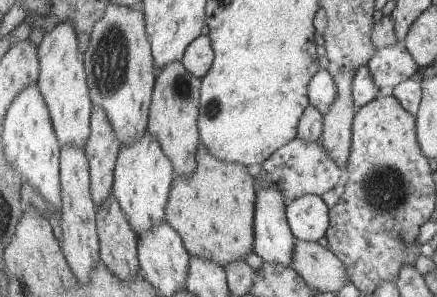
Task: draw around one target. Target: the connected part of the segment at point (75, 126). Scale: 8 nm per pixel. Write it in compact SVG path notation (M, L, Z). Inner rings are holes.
M61 21L61 25L45 33L38 47L40 80L37 84L44 94L53 127L62 147L65 145L86 147L91 135L91 115L95 111L95 106L91 103L91 95L87 91L84 50L80 44L73 21Z

